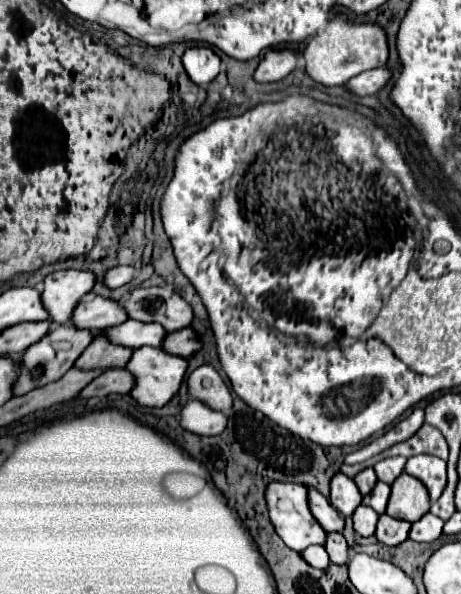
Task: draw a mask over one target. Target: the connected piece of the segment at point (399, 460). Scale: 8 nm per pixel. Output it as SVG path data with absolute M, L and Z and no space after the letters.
M390 457L390 459L378 461L374 465L374 471L376 471L376 475L378 475L380 481L392 485L394 479L404 471L404 465L406 465L406 459L404 457Z

